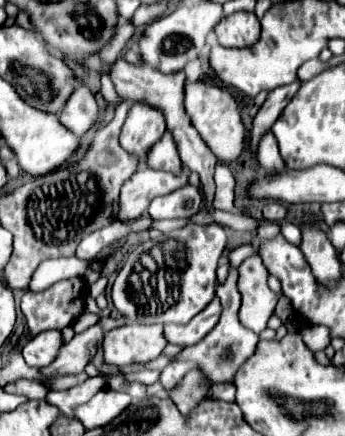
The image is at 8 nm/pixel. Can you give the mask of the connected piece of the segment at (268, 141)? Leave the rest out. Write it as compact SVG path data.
M267 132L263 136L263 140L259 142L259 150L257 150L257 158L259 158L259 164L261 168L265 170L265 174L277 174L277 172L287 172L287 166L279 154L279 148L277 148L277 140L271 132Z

